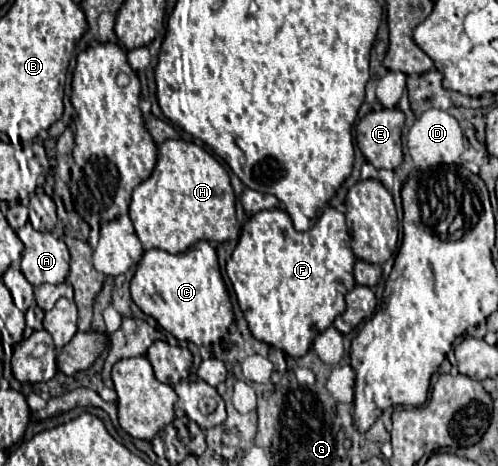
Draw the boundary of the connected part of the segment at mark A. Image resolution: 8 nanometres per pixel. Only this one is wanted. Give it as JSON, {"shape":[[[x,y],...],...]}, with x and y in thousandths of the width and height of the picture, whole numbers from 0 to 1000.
{"shape":[[[58,479],[34,496],[50,521],[42,582],[50,599],[78,616],[86,607],[127,607],[139,586],[139,534],[102,500],[78,500]]]}

